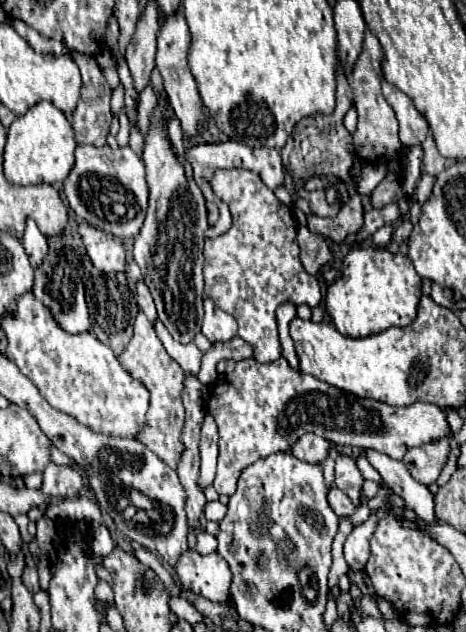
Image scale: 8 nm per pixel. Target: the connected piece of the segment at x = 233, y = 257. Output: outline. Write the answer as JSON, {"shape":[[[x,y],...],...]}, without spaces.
{"shape":[[[230,168],[230,170],[216,170],[210,186],[214,194],[230,206],[232,212],[232,228],[218,236],[206,238],[204,244],[204,292],[212,298],[222,310],[232,314],[238,322],[238,336],[252,344],[254,358],[260,363],[272,362],[278,358],[280,342],[278,342],[278,328],[276,328],[276,308],[282,302],[294,302],[296,306],[320,304],[322,294],[318,286],[318,278],[308,274],[300,262],[300,248],[298,248],[298,224],[294,220],[292,210],[282,204],[274,192],[260,180],[258,174],[244,170],[244,168]]]}

